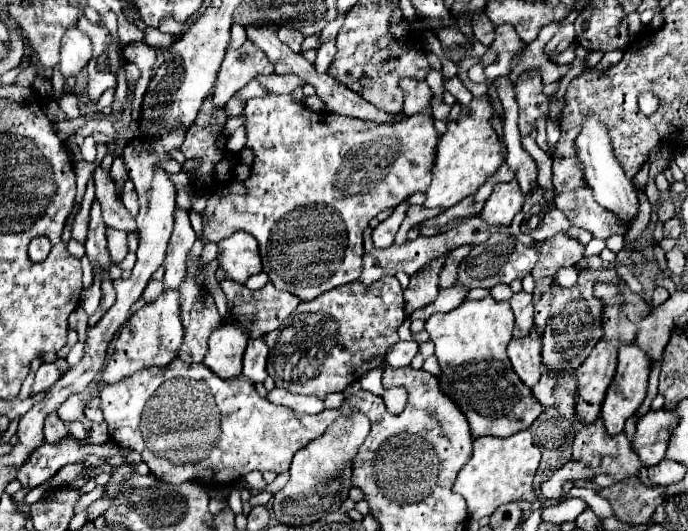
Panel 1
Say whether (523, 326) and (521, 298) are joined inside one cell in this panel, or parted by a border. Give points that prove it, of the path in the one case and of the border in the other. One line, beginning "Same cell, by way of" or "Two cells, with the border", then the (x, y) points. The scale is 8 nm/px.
Same cell, by way of (518, 315)

